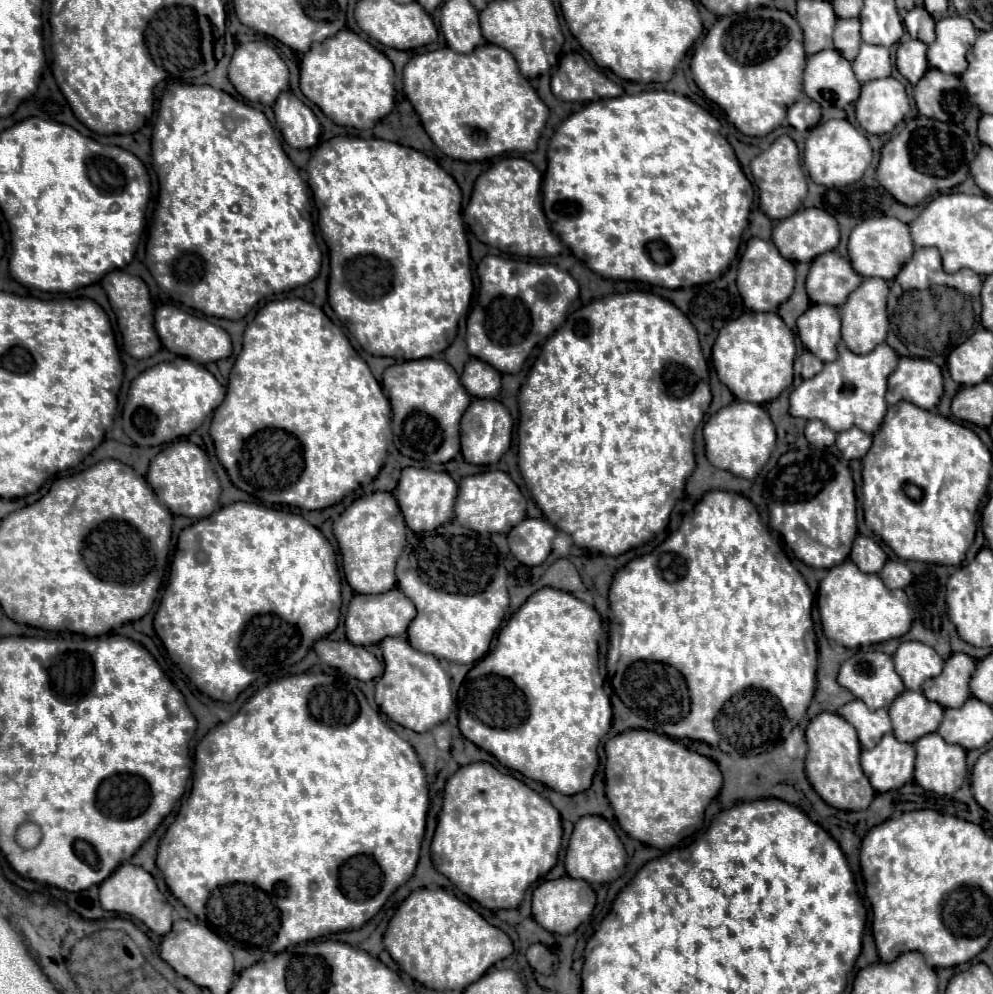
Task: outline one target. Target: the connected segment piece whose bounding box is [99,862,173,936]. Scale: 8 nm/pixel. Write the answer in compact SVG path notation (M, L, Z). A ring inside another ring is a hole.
M123 862L107 880L103 880L99 884L99 900L101 900L101 906L105 910L135 916L149 930L153 930L159 936L163 936L171 930L171 912L173 910L167 904L165 896L157 890L157 884L155 884L153 876L147 870L143 870L141 866L135 866L131 862Z

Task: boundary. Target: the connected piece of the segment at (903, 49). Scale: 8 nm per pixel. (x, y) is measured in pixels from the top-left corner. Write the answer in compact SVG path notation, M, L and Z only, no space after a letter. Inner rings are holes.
M907 40L901 42L899 50L897 50L897 70L911 82L919 82L919 78L927 72L929 64L925 58L927 52L927 44L919 42L919 40Z

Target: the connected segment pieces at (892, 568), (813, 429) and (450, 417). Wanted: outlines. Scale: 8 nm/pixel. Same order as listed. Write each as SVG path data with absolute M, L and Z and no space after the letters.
M889 560L887 566L883 566L879 576L883 578L887 588L905 588L913 580L913 574L907 568L907 564L905 562L893 562L893 560Z
M809 420L807 426L805 426L805 438L817 448L827 448L827 446L831 446L835 442L837 432L833 432L831 428L827 428L819 420Z
M421 358L401 364L393 364L383 374L383 392L387 392L393 408L393 436L395 446L403 456L409 456L419 462L445 464L459 454L459 420L467 410L471 396L463 388L457 372L443 358Z

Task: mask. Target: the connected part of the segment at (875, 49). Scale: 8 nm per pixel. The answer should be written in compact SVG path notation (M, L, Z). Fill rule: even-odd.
M861 44L857 58L853 60L853 70L859 82L869 82L875 78L891 76L891 54L885 46Z

